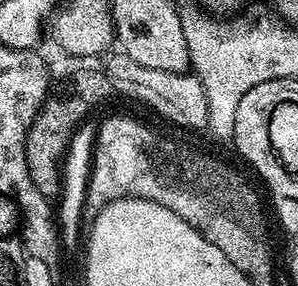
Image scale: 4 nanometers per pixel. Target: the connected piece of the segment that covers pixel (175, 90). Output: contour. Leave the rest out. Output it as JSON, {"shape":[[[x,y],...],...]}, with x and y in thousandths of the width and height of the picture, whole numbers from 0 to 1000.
{"shape":[[[406,185],[383,189],[352,210],[359,220],[349,224],[349,245],[362,283],[376,283],[399,336],[426,332],[430,343],[507,374],[537,413],[560,416],[597,444],[628,444],[638,458],[681,455],[691,444],[698,353],[685,339],[685,297],[664,280],[661,262],[648,255],[581,262],[537,241],[493,241],[487,227],[443,213],[443,199]]]}

